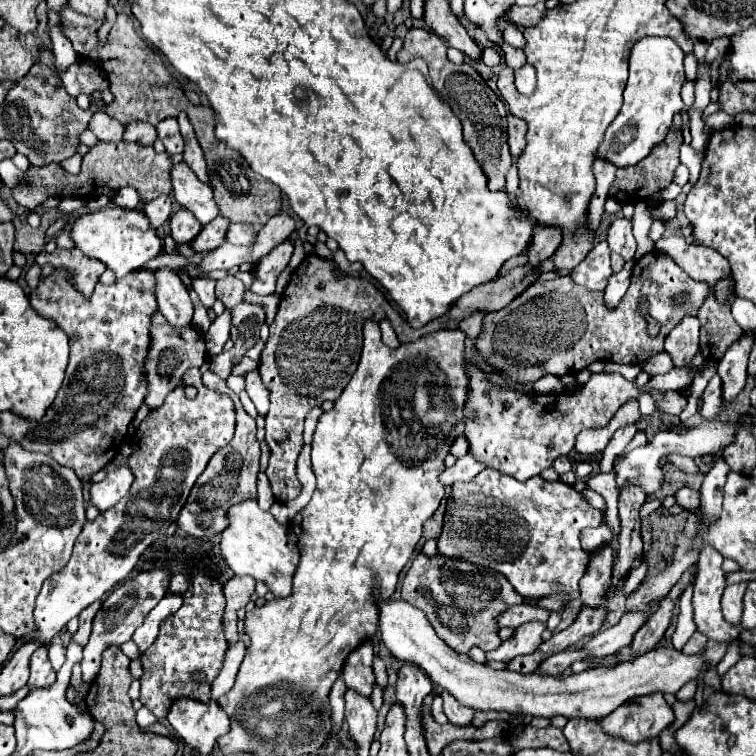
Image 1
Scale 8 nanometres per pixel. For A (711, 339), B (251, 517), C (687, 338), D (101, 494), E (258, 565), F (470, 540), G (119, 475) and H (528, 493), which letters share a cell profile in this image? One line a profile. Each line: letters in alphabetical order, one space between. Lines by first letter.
A
B E
C
D G
F H

